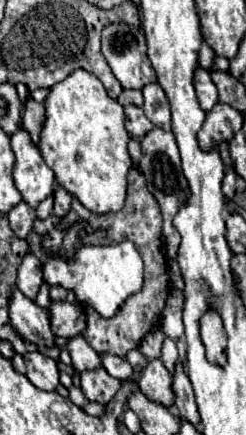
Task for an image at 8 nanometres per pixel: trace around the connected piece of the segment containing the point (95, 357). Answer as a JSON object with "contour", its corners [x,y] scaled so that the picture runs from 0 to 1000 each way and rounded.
{"contour":[[[232,775],[232,798],[280,807],[297,844],[329,857],[337,853],[386,853],[411,844],[411,816],[386,802],[370,802],[337,775],[305,775],[289,784]]]}

